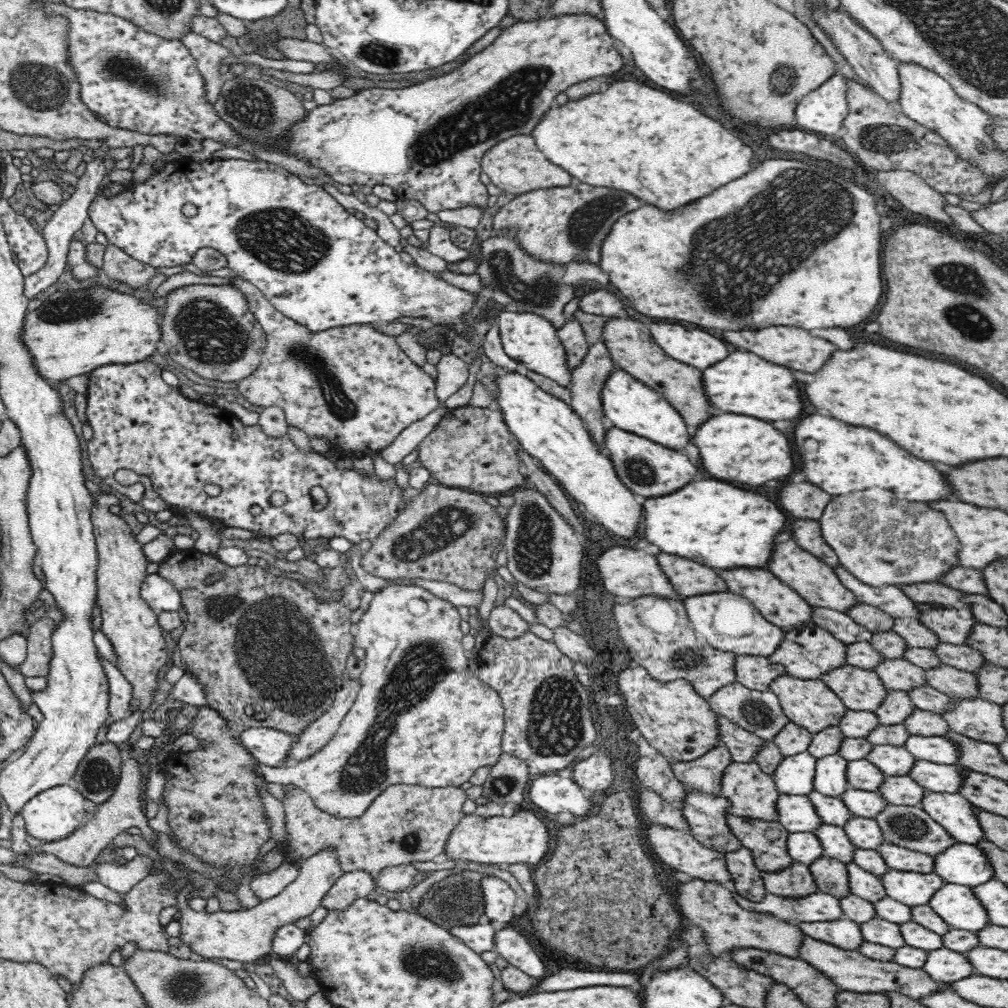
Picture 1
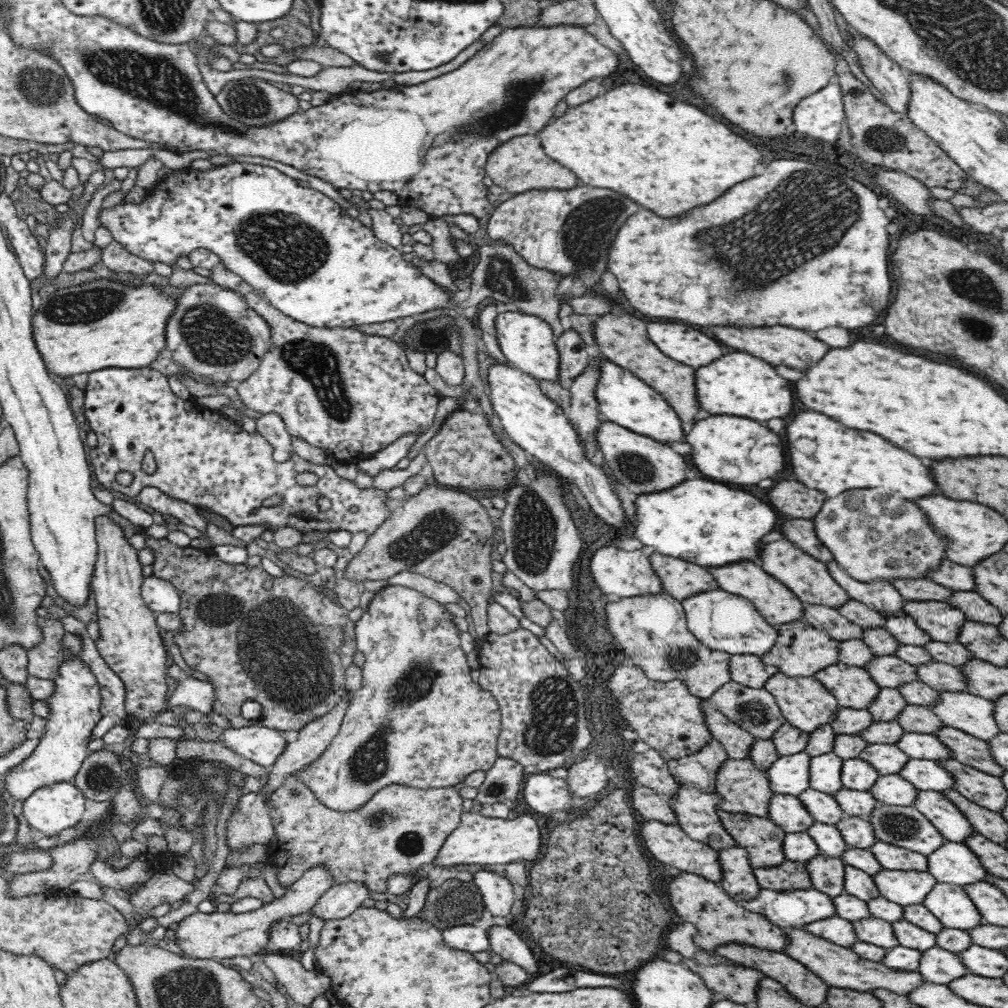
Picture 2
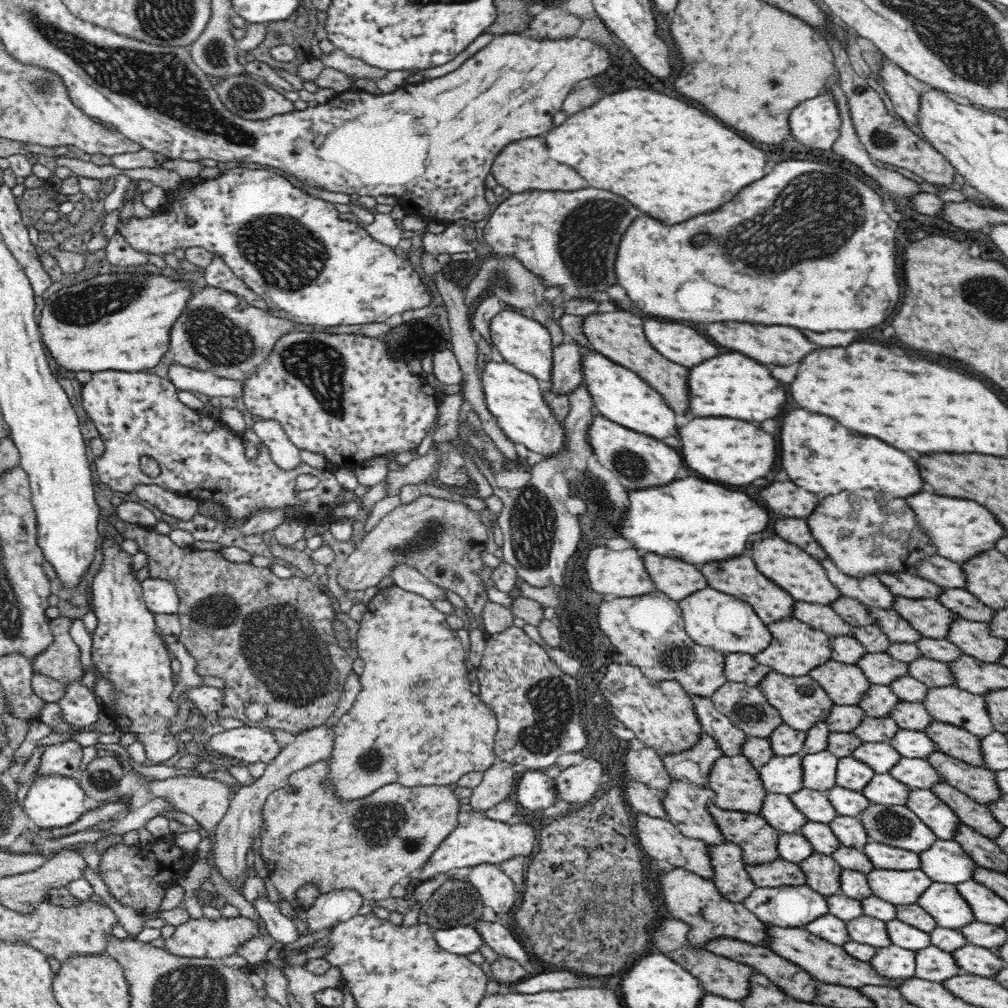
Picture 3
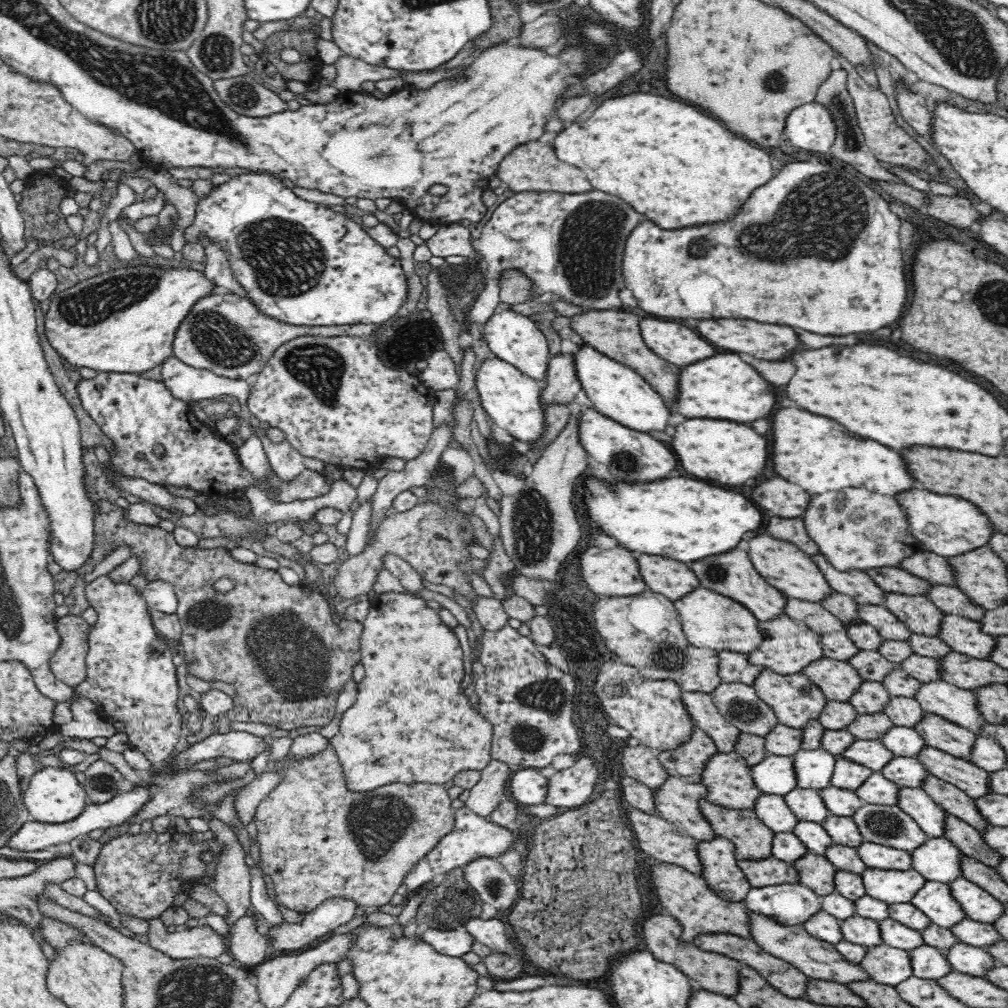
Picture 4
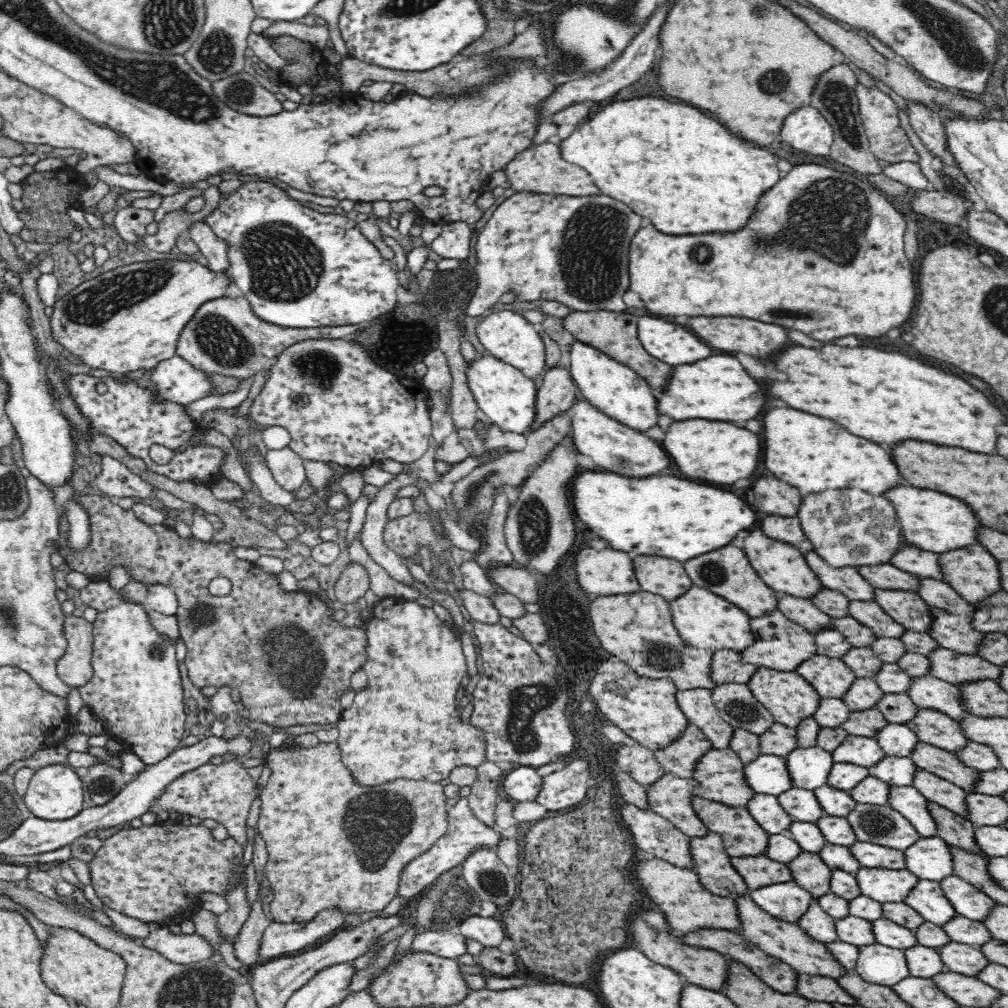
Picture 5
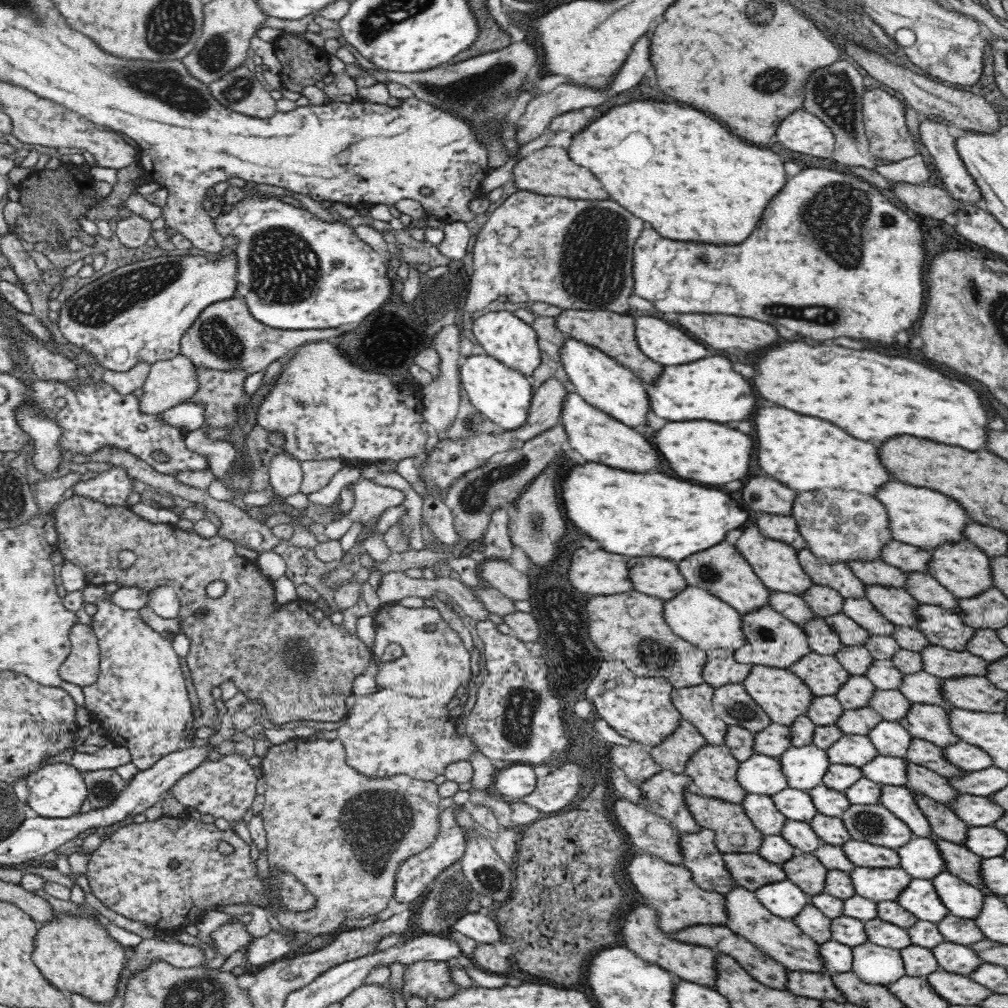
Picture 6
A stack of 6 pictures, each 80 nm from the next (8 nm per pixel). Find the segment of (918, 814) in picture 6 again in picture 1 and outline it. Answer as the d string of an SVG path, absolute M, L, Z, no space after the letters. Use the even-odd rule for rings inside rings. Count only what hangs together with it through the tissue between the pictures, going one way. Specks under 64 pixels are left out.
M929 791L923 798L921 807L943 826L957 842L977 845L986 841L977 808L962 793L950 794Z

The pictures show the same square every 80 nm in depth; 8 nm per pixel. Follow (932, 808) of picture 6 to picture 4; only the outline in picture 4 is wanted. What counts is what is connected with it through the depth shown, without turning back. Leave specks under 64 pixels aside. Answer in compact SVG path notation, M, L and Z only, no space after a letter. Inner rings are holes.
M948 814L945 824L944 837L961 849L964 856L974 858L976 861L996 868L1004 856L990 848L982 833L970 824Z

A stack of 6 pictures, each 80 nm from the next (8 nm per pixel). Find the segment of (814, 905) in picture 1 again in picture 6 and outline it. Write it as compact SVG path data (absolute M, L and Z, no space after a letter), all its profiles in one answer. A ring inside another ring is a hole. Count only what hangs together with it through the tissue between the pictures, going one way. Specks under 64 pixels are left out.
M790 879L767 884L754 891L772 914L792 920L808 904L810 896Z

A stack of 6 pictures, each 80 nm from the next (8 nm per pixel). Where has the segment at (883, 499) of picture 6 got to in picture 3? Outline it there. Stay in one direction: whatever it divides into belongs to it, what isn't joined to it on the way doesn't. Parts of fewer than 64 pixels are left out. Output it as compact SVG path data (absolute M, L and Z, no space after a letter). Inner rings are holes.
M920 492L908 498L908 505L914 508L918 525L934 542L936 554L960 564L977 557L980 553L994 549L998 540L1007 535L994 514L986 510L982 504L972 502L972 500L958 500L958 498L946 498L946 496Z

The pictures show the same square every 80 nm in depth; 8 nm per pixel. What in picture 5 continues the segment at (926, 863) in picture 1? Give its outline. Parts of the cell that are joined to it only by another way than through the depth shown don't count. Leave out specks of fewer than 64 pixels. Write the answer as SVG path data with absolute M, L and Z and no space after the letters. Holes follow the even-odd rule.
M856 842L850 848L854 858L863 867L902 870L906 869L906 855L903 850L880 846L873 842Z

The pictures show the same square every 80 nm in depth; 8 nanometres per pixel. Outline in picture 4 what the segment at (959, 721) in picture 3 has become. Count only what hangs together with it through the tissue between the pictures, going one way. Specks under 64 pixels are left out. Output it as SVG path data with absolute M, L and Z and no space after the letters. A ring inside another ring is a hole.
M944 680L932 681L921 684L915 699L926 713L967 728L978 737L984 734L983 726L986 722L978 710L978 699L974 692Z

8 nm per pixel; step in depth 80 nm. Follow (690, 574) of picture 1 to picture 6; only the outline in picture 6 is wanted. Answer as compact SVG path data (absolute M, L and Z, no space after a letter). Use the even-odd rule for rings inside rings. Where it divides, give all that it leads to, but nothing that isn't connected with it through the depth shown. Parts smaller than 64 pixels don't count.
M630 558L628 570L638 592L662 600L675 598L688 586L676 562L666 558Z

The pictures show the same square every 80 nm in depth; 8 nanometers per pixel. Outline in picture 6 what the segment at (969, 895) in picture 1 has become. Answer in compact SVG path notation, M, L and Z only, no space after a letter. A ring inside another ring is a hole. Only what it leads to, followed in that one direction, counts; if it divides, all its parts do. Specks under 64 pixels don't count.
M913 878L897 901L919 920L934 924L938 924L950 913L938 896L934 883L928 879Z

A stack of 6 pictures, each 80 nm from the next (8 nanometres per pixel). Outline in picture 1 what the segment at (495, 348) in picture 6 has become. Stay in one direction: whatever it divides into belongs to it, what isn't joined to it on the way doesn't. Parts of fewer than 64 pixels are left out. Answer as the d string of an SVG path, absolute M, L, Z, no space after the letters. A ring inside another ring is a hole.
M502 311L496 316L496 324L499 326L503 349L510 358L518 361L524 369L551 378L560 386L569 386L573 371L567 362L565 346L558 336L557 328L549 320L531 312Z

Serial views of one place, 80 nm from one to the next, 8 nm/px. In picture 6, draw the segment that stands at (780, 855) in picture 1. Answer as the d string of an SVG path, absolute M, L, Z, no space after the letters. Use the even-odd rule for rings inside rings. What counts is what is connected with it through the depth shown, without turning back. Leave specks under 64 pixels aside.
M688 790L685 792L685 801L695 818L695 821L702 826L715 832L715 843L718 850L723 854L758 853L762 846L765 834L754 826L754 823L744 810L743 805L730 803L722 799L703 797Z

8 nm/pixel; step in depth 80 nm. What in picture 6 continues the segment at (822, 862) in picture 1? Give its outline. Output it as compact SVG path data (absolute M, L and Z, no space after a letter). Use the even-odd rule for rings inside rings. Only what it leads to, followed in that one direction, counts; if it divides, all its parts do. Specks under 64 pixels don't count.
M799 852L781 867L786 871L787 878L809 896L825 892L825 880L829 870L818 860L814 852Z

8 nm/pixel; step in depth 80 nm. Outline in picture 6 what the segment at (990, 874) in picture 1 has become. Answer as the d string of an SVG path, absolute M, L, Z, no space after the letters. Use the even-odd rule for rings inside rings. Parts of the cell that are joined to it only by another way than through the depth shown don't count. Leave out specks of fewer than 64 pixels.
M914 836L896 851L901 867L913 878L932 880L947 870L947 862L932 837Z

